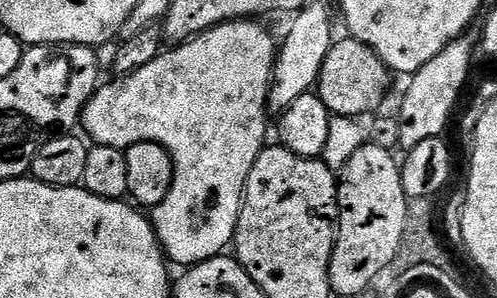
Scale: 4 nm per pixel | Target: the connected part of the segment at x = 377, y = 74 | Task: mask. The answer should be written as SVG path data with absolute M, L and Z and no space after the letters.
M349 35L343 38L333 42L326 59L323 60L316 94L333 116L360 119L363 118L363 113L372 115L379 110L376 108L383 103L394 77L382 59L366 43L356 41Z

